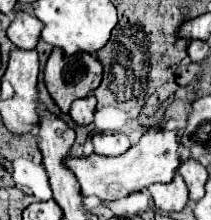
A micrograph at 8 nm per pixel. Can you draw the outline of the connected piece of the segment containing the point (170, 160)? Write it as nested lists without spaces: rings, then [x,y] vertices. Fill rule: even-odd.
[[[150,130],[146,132],[138,144],[134,144],[128,152],[122,156],[106,158],[98,154],[72,158],[68,156],[64,160],[66,168],[76,176],[82,196],[96,196],[100,200],[118,200],[128,196],[130,192],[144,190],[154,182],[170,182],[174,178],[176,168],[180,166],[180,158],[176,154],[178,148],[178,132],[164,132],[164,130]]]

